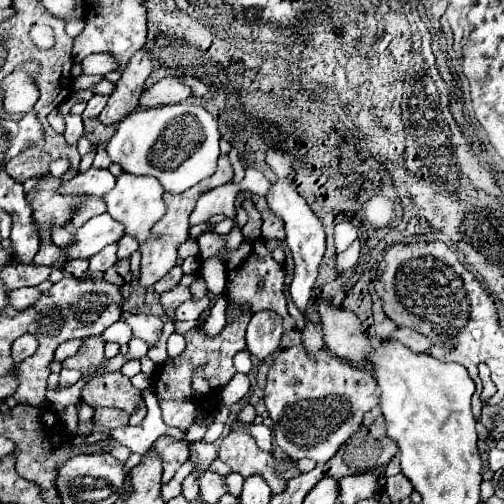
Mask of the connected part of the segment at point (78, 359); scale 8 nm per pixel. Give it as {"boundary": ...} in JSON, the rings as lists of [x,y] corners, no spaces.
{"boundary":[[[100,336],[94,338],[86,338],[80,346],[80,350],[72,356],[66,358],[64,368],[76,368],[82,374],[90,372],[90,370],[102,370],[104,366],[104,340]]]}

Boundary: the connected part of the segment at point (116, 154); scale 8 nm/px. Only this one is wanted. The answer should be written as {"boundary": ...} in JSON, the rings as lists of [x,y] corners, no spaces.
{"boundary":[[[172,104],[160,108],[138,108],[130,112],[118,126],[118,132],[108,142],[108,154],[112,162],[118,162],[122,170],[136,174],[136,176],[154,176],[166,192],[186,192],[188,188],[196,186],[204,178],[216,172],[216,160],[220,156],[218,150],[220,132],[218,124],[208,110],[194,104]]]}

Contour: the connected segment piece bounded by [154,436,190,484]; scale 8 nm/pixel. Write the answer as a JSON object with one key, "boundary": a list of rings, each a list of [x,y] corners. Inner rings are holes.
{"boundary":[[[160,436],[158,440],[156,440],[156,444],[154,444],[154,450],[162,456],[162,460],[164,460],[164,474],[162,474],[162,482],[166,484],[172,476],[174,476],[174,472],[188,460],[188,456],[190,456],[190,452],[184,452],[188,446],[184,444],[184,440],[182,442],[176,442],[176,440],[172,440],[170,436]]]}

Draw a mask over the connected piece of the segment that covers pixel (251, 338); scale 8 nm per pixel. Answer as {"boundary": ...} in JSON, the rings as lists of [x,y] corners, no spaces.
{"boundary":[[[272,310],[256,312],[246,332],[246,344],[250,354],[254,354],[258,360],[264,360],[266,356],[270,356],[278,348],[282,332],[284,332],[282,318],[276,312]]]}

